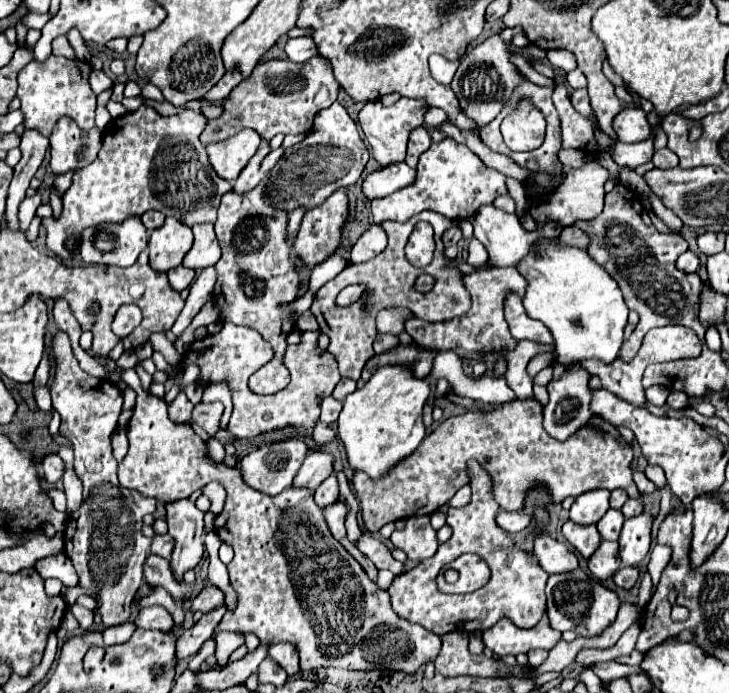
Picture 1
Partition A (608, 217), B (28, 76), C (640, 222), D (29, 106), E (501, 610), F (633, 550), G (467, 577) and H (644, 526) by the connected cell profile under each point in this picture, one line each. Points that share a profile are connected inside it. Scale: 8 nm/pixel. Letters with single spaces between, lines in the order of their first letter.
A C
B D
E
F H
G

